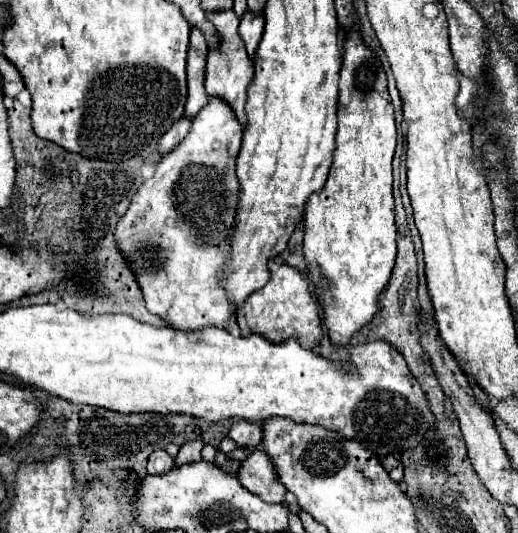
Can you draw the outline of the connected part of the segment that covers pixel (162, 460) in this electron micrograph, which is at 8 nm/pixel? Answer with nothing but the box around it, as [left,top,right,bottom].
[146,450,174,474]

